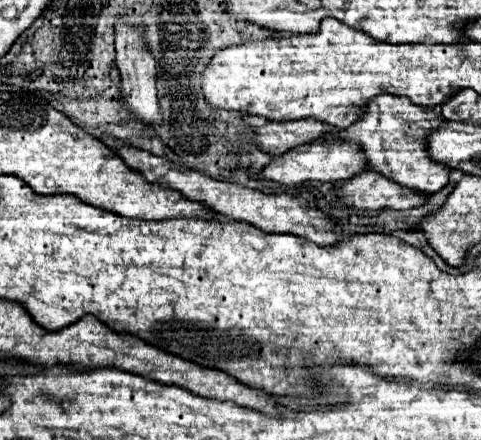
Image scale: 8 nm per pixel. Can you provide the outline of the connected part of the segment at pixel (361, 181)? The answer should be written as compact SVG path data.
M364 170L346 180L342 186L336 186L336 194L344 206L366 210L406 210L424 204L422 194L404 188L372 170Z

